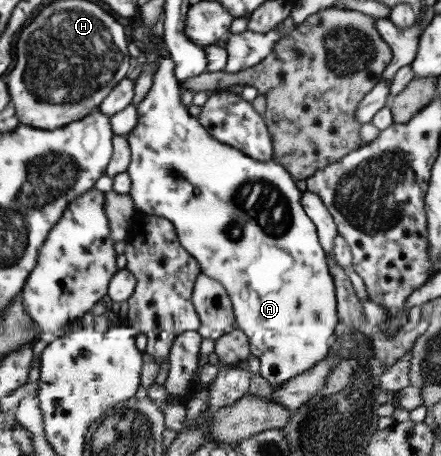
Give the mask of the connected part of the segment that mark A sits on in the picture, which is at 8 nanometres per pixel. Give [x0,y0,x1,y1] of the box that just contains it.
[128,33,341,391]

